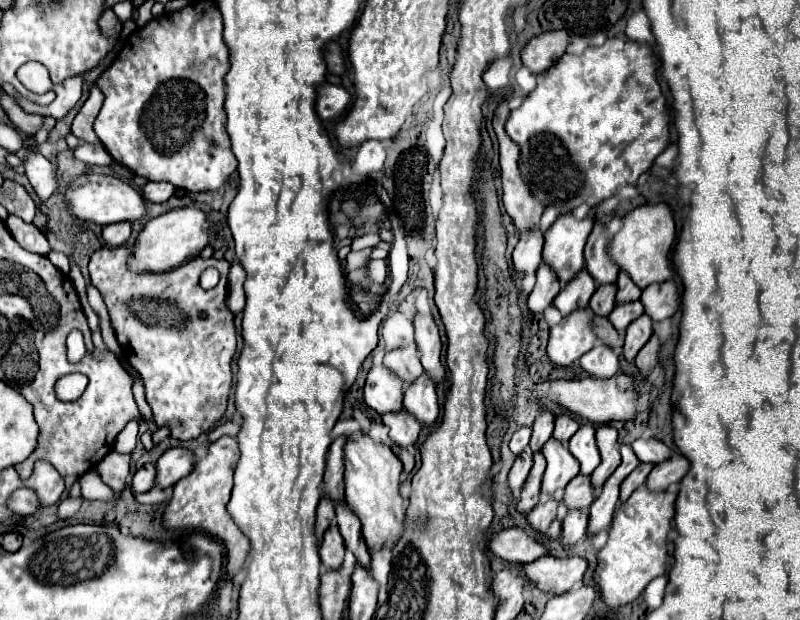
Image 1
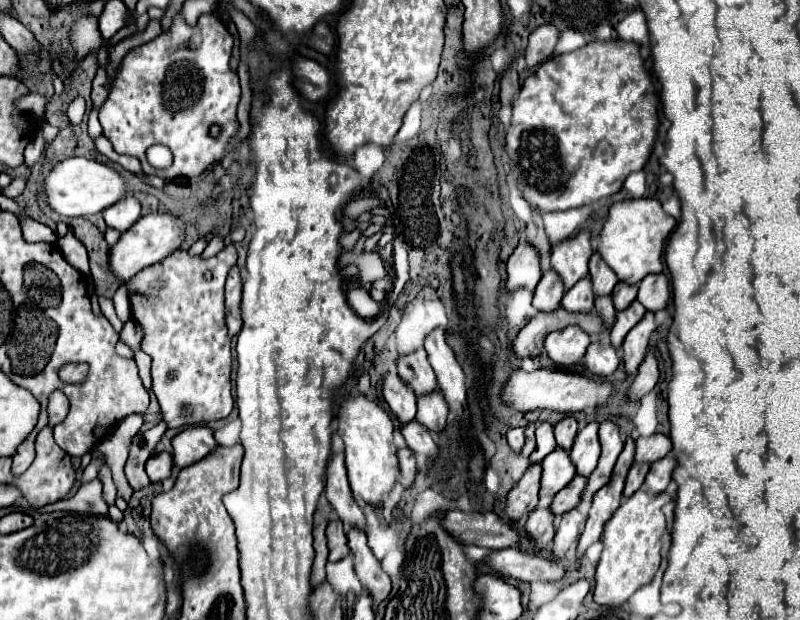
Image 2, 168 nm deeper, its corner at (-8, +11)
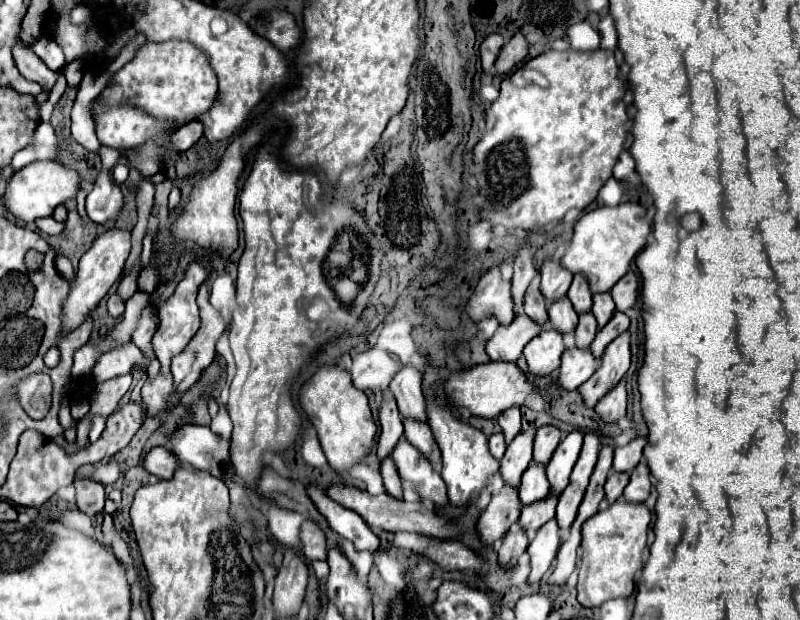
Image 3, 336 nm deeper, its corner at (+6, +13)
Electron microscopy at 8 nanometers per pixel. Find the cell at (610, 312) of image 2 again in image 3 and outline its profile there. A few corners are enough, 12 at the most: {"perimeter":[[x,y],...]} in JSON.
{"perimeter":[[593,313],[579,315],[575,345],[589,349],[597,333]]}

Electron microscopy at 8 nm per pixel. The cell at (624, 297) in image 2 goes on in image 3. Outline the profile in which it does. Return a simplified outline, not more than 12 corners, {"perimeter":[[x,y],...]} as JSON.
{"perimeter":[[609,293],[593,295],[591,313],[597,327],[605,327],[615,313]]}

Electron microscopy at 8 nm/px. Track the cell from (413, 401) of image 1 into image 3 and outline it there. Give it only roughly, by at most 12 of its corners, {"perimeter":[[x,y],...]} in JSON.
{"perimeter":[[403,419],[405,439],[429,461],[437,449],[431,427]]}

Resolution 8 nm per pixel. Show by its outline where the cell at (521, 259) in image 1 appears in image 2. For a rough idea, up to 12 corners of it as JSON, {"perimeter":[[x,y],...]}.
{"perimeter":[[523,237],[507,261],[507,291],[535,289],[539,251]]}

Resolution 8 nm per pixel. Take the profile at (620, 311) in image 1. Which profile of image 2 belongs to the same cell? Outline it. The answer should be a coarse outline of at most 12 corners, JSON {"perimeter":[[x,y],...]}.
{"perimeter":[[633,301],[619,311],[611,327],[611,343],[619,347],[645,315],[645,307]]}

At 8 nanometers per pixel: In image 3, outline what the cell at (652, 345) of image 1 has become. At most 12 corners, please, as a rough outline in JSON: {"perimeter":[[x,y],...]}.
{"perimeter":[[621,381],[597,403],[595,413],[605,423],[625,415],[627,391]]}

